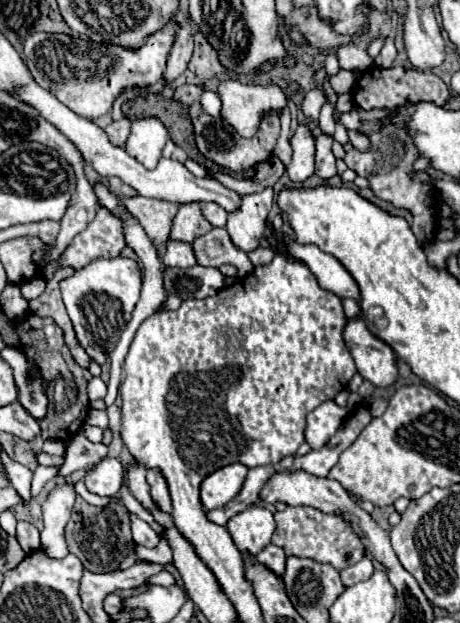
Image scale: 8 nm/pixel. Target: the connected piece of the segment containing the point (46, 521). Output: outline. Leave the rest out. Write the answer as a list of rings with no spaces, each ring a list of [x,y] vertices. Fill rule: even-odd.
[[[73,484],[57,486],[43,504],[43,530],[41,530],[41,550],[49,558],[63,558],[69,554],[65,542],[65,524],[69,522],[75,504]]]

